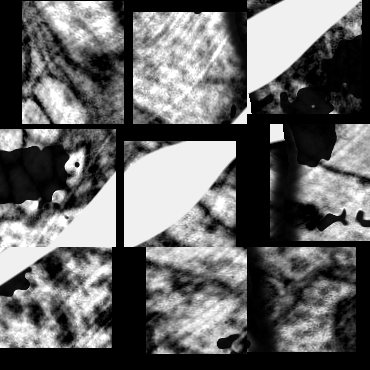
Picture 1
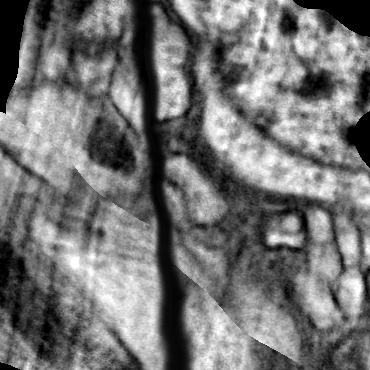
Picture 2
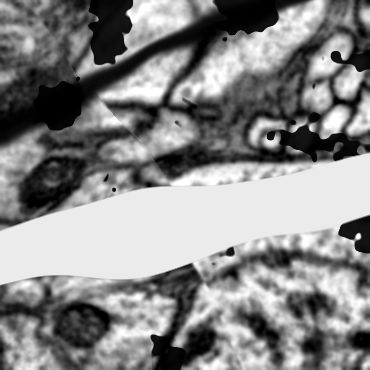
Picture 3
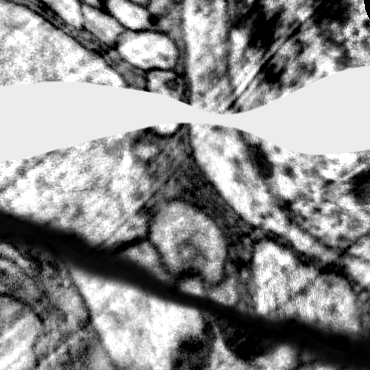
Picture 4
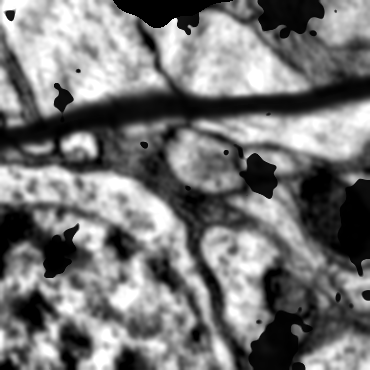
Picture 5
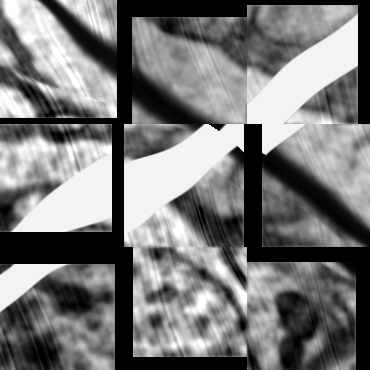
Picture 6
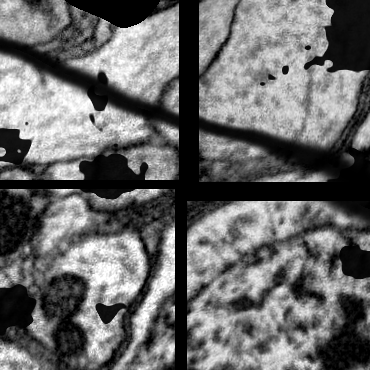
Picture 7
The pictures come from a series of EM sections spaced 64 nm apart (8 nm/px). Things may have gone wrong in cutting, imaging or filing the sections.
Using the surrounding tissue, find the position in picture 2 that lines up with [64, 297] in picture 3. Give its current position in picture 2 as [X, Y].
[129, 70]

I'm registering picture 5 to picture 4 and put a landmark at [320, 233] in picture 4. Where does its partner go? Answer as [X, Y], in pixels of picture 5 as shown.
[187, 312]

